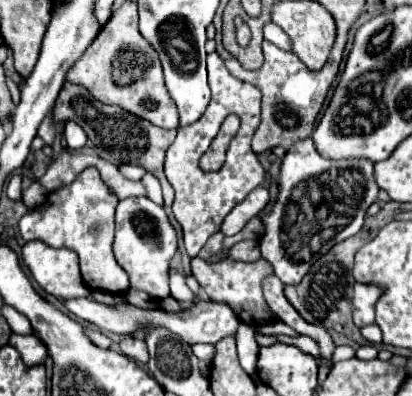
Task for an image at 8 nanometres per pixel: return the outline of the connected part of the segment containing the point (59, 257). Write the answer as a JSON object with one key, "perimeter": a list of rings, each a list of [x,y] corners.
{"perimeter":[[[26,242],[22,248],[22,262],[32,278],[56,298],[92,296],[84,286],[78,270],[78,256],[68,248],[50,248],[44,242]]]}

